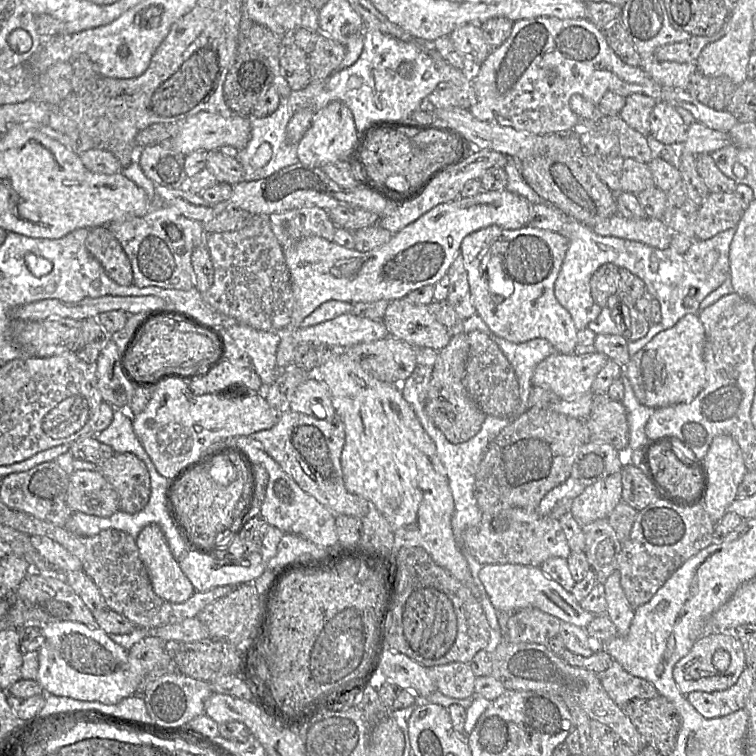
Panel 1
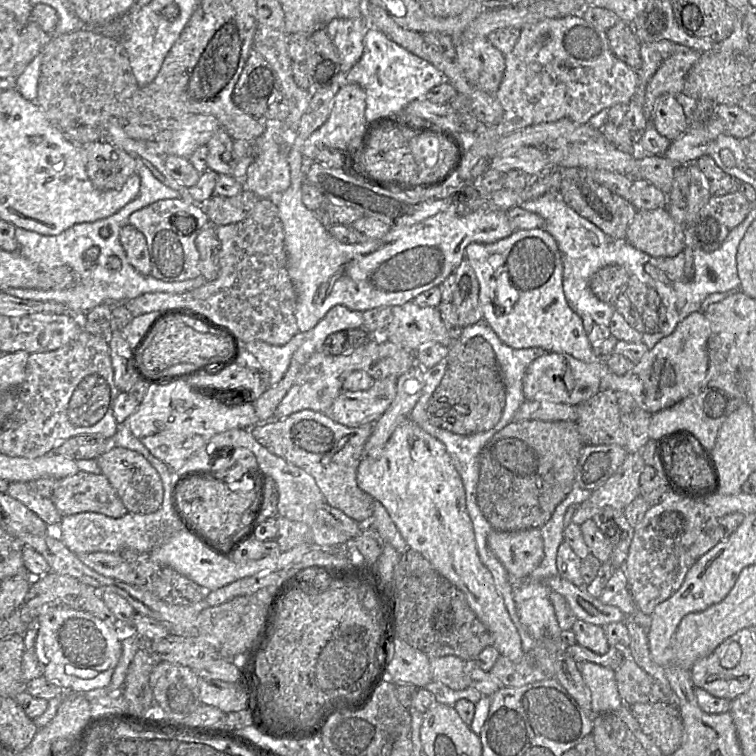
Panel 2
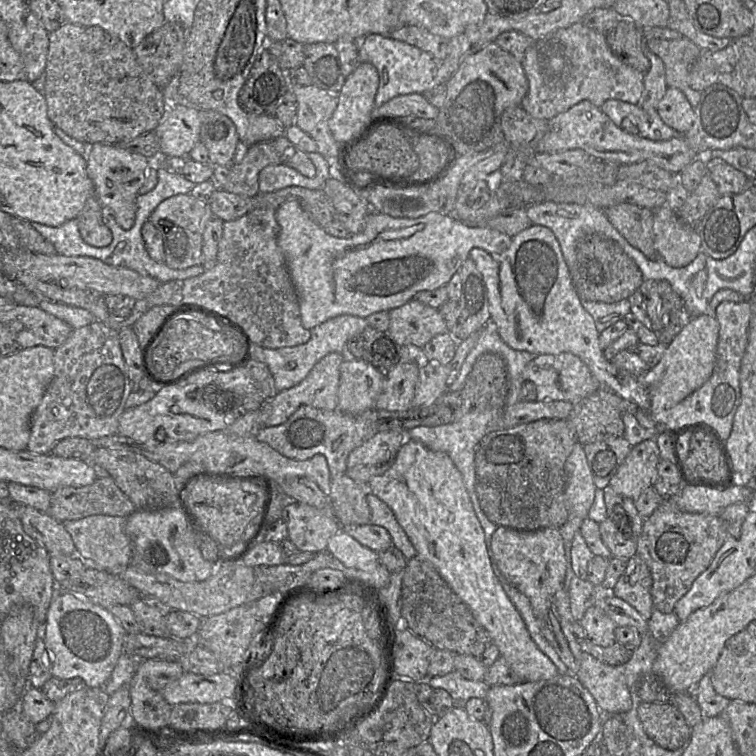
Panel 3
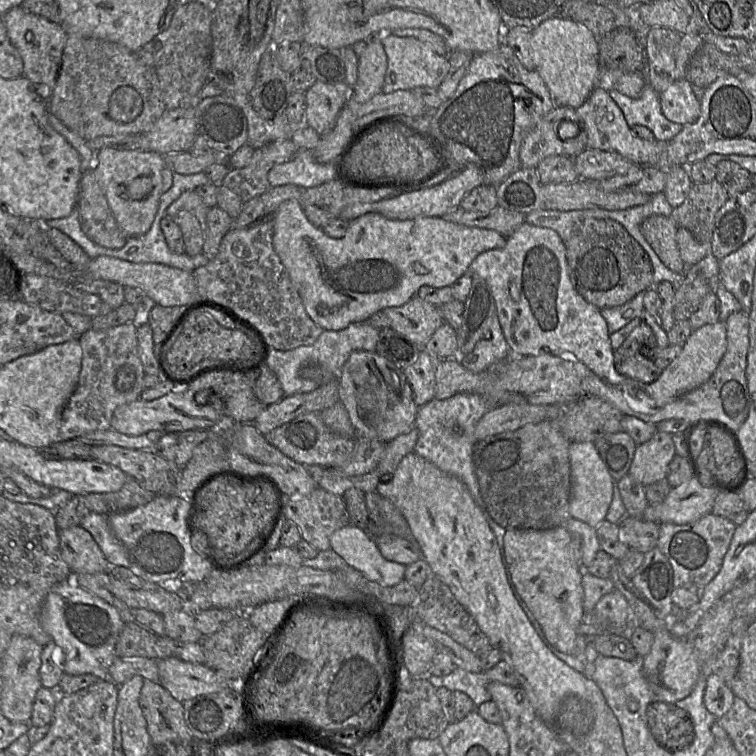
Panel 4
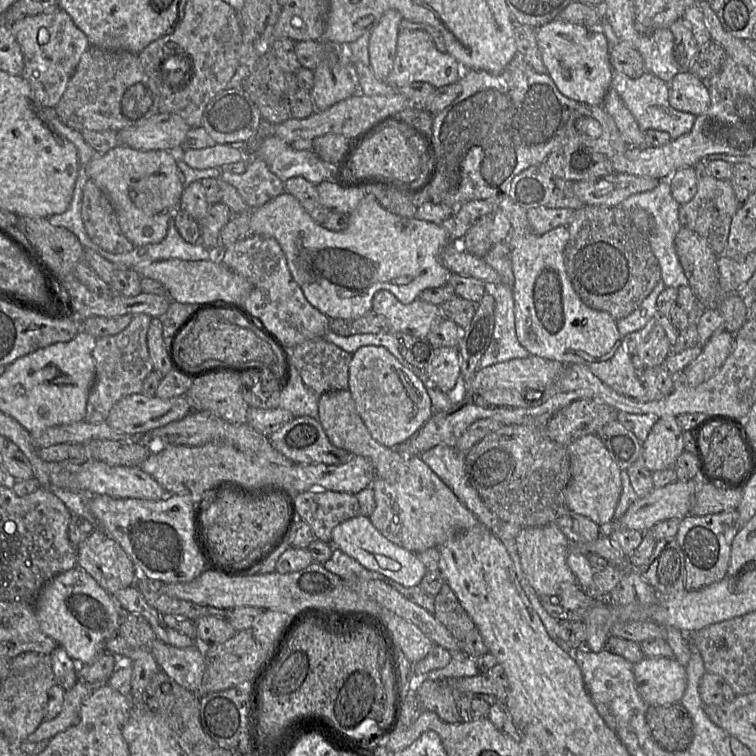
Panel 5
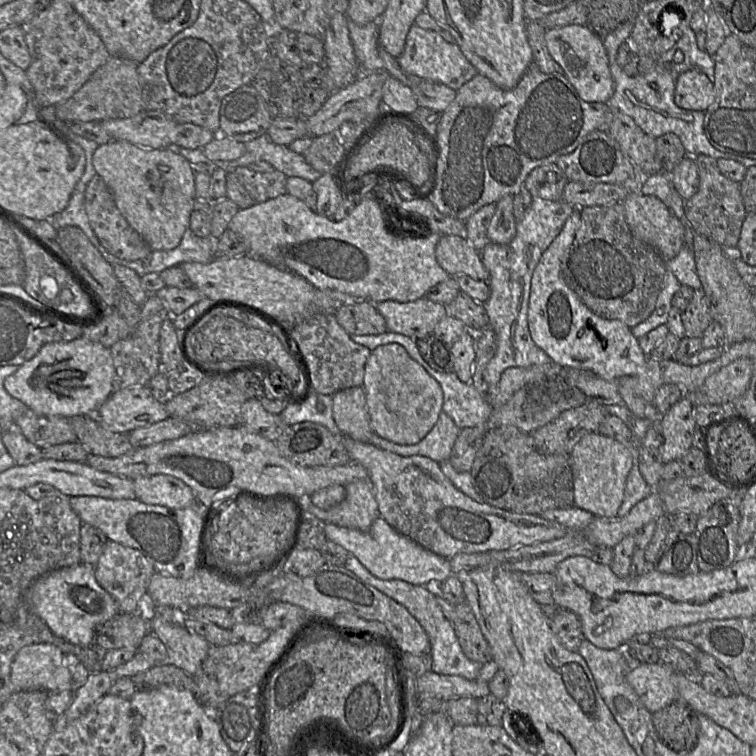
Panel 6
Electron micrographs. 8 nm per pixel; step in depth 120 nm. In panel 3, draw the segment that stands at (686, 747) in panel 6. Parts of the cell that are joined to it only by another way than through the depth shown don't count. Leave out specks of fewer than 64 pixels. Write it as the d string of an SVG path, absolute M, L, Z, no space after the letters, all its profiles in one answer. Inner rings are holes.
M641 702L637 713L643 730L659 747L671 751L688 743L691 727L672 703Z

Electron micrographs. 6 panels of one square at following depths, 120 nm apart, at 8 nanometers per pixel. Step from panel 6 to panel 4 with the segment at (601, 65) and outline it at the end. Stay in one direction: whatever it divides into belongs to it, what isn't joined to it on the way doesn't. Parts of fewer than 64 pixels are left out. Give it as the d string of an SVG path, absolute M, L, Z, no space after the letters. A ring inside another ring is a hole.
M557 14L531 31L531 47L536 71L549 89L556 106L578 108L596 87L601 70L599 37L586 26Z

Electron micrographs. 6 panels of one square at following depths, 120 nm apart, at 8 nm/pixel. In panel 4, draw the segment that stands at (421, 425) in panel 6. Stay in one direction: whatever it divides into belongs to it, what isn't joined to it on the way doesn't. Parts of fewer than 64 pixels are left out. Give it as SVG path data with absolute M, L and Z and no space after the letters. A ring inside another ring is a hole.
M353 351L339 371L339 397L358 436L389 443L401 434L415 429L419 407L415 404L413 391L403 370L375 351Z

